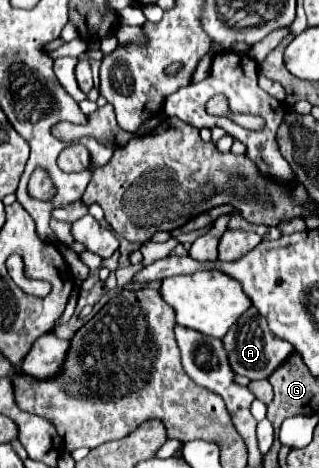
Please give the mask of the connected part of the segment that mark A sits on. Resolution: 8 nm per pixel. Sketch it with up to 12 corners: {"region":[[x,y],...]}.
{"region":[[255,307],[221,337],[233,373],[267,379],[293,353]]}

